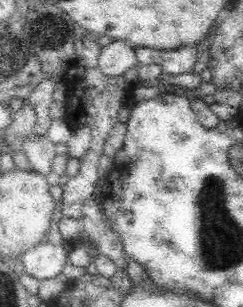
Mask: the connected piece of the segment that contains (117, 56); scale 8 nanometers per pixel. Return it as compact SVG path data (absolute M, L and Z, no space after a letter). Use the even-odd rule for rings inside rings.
M112 40L107 46L100 46L97 68L107 76L121 76L125 70L139 64L131 44Z

